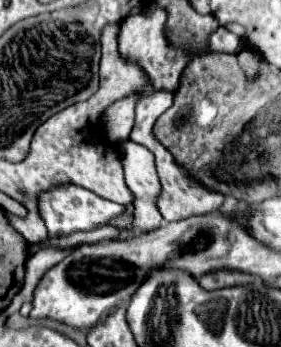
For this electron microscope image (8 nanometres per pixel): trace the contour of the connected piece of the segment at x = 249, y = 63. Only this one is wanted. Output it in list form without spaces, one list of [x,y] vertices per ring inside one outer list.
[[[241,50],[237,54],[237,58],[239,58],[239,66],[243,68],[243,72],[245,72],[245,76],[249,80],[253,80],[253,78],[259,76],[259,62],[255,60],[255,56],[249,50]]]

